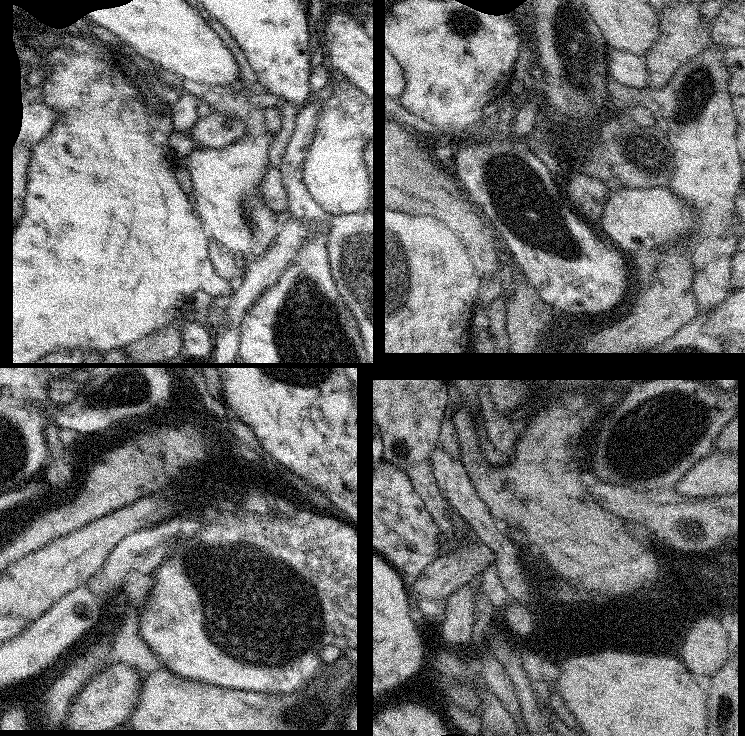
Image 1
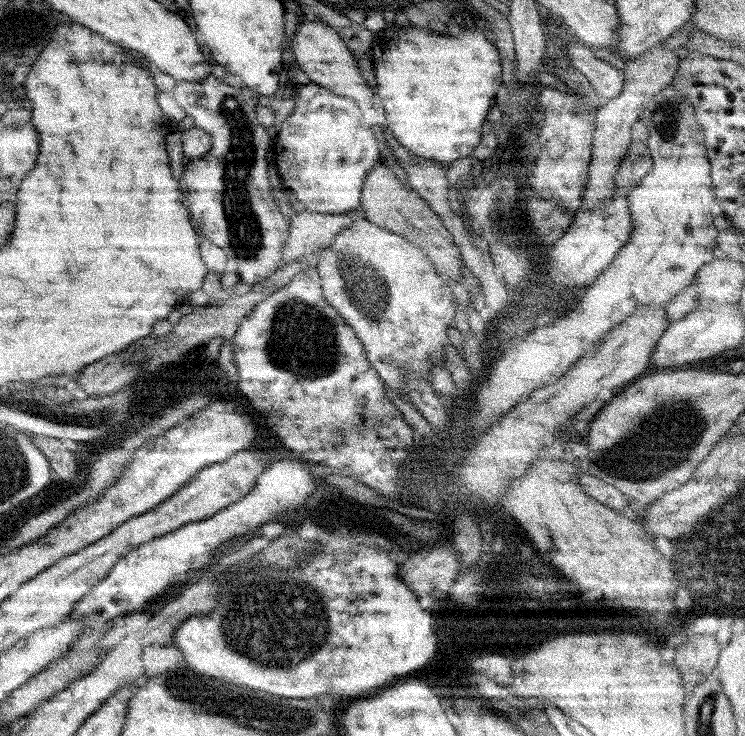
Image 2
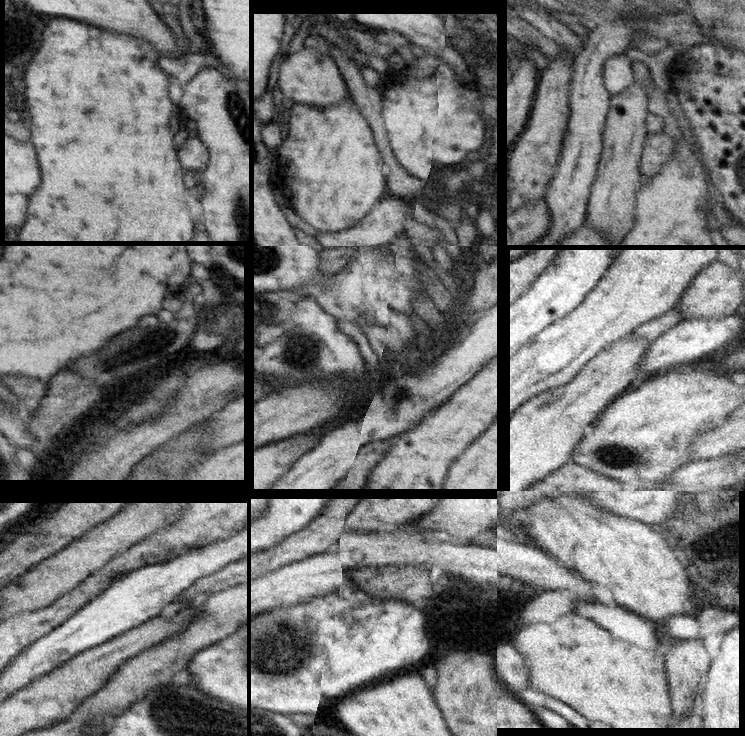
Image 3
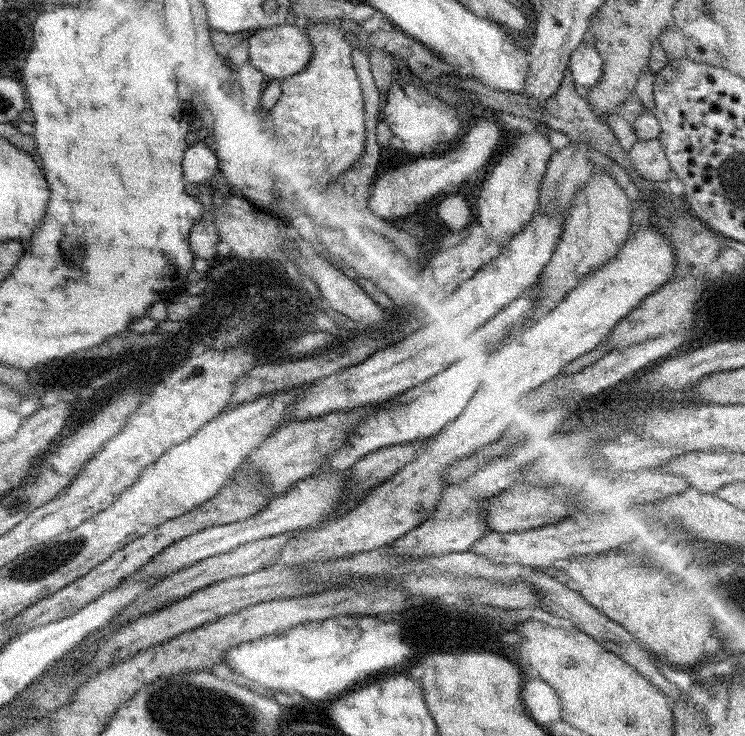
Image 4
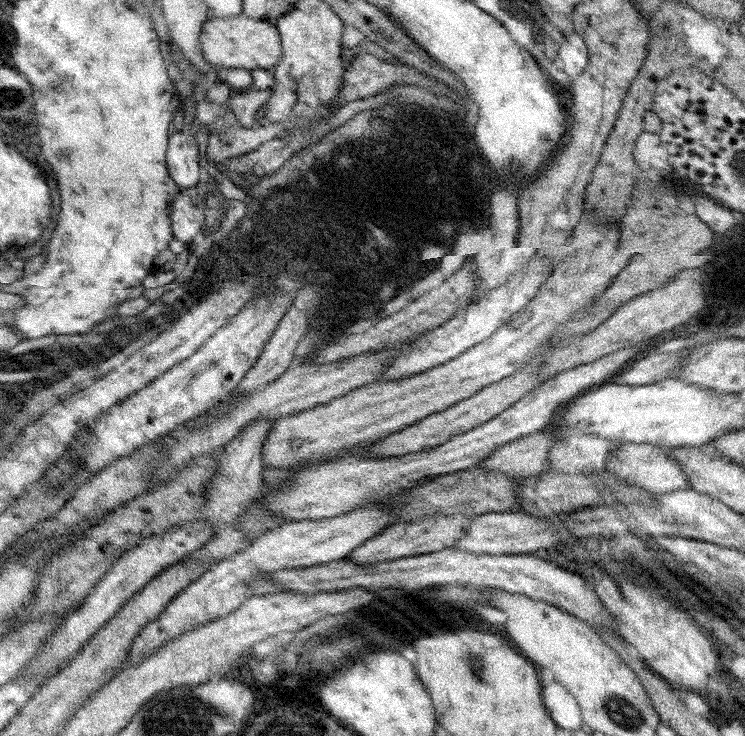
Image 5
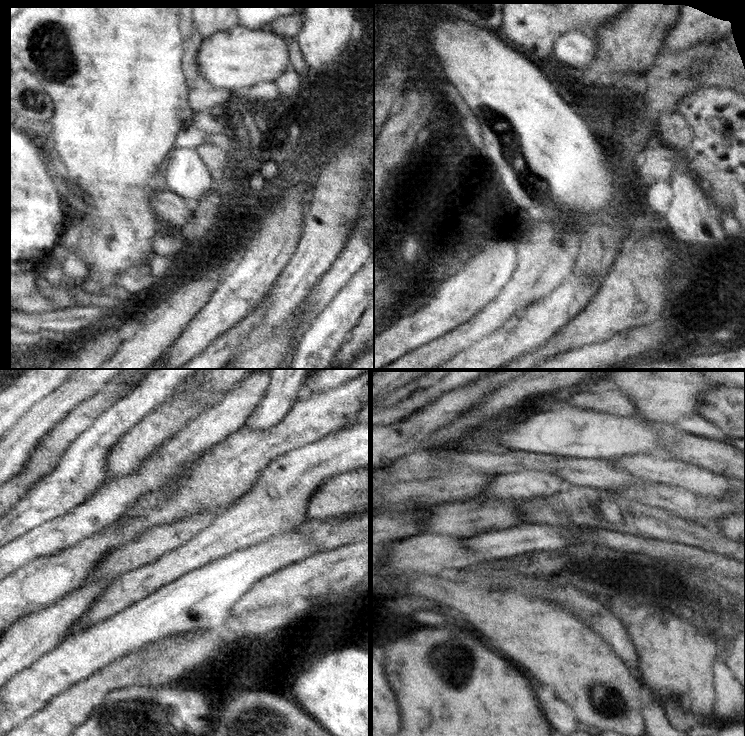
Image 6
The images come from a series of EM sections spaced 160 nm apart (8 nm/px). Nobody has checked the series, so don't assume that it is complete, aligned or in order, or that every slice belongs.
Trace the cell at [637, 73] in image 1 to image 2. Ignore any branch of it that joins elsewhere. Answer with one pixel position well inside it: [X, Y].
[609, 82]

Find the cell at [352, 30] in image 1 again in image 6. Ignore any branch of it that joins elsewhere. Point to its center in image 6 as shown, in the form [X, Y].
[237, 58]

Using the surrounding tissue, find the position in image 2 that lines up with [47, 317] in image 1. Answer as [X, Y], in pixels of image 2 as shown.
[33, 332]

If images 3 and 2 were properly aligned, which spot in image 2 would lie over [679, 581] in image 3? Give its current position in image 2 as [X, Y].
[684, 600]

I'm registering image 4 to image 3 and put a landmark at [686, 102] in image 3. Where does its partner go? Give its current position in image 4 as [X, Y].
[669, 107]

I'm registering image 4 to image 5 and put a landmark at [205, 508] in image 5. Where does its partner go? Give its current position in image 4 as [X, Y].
[223, 516]

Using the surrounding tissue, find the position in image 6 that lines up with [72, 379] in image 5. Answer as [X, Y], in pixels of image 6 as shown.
[63, 396]

